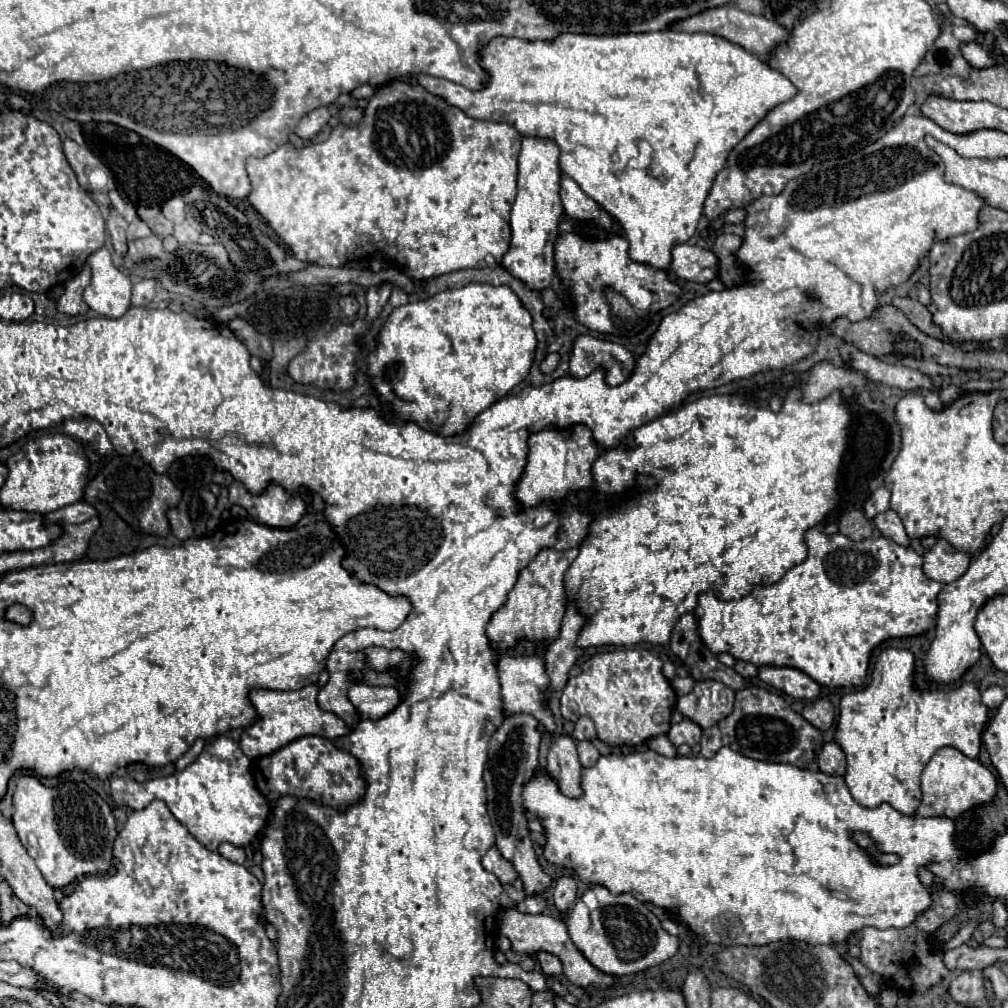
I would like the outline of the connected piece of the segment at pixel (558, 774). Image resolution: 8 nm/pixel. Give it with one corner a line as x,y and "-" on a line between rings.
566,734
554,736
548,748
548,772
558,780
560,790
566,796
578,798
582,794
580,770
582,764
578,760
576,740

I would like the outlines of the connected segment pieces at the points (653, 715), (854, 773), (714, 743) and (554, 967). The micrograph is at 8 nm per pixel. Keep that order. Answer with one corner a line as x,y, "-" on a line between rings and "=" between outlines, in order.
614,650
594,654
582,664
582,672
572,676
560,696
560,712
566,720
576,722
580,716
592,718
598,738
608,744
642,744
648,738
666,734
670,728
670,714
676,704
676,694
662,674
662,660
648,650
=
888,648
884,650
876,664
874,664
874,670
872,670
872,682
864,688
864,690
858,690
858,692
852,692
852,694
846,694
842,700
840,700
840,718
838,718
838,726
836,726
836,734
834,734
834,742
842,748
842,752
846,754
846,774
844,774
844,780
846,780
846,786
852,794
852,798
864,806
864,808
878,808
880,804
890,804
892,808
896,808
898,812
902,812
904,816
912,816
916,810
918,810
918,804
920,804
920,774
924,770
924,766
930,762
930,758
936,754
938,748
942,746
952,746
956,750
960,750
964,756
968,758
976,758
978,752
982,746
982,730
986,726
986,720
988,720
988,708
982,704
980,700
980,692
974,684
962,684
960,688
952,690
952,692
938,692
938,690
926,690
926,692
918,692
914,690
912,686
912,674
914,674
914,656
912,652
908,650
896,650
896,648
=
758,686
736,692
734,712
728,718
720,720
716,726
704,730
700,746
700,754
704,758
712,758
722,746
730,746
742,756
754,760
806,768
816,758
816,752
822,748
822,732
808,724
808,720
804,720
800,714
796,714
780,694
=
536,952
534,956
542,968
542,972
546,976
556,976
556,974
562,974
562,962
554,956
554,954
548,954
548,952

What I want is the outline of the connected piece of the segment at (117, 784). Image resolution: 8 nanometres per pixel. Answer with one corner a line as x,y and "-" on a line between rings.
214,736
206,742
204,752
182,772
148,782
136,782
114,776
110,780
112,800
128,810
142,810
152,800
164,800
170,812
186,824
186,828
208,850
216,850
222,842
246,848
266,826
270,816
268,800
258,792
252,780
252,762
240,746
228,736

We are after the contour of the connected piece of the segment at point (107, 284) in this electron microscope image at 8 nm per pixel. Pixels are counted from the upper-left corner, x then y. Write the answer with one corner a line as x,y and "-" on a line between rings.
100,248
90,254
88,264
92,268
92,282
84,290
84,302
106,318
120,318
130,308
130,278
112,264
108,248

